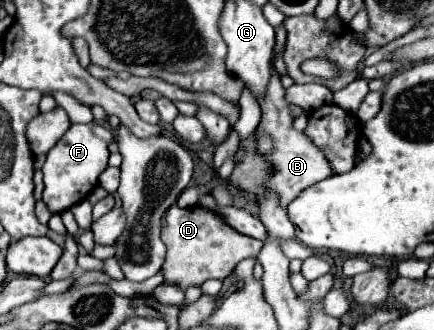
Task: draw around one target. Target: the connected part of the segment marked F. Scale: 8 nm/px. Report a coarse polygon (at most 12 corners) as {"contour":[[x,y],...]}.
{"contour":[[72,124],[42,166],[42,200],[60,214],[108,166],[112,130]]}

